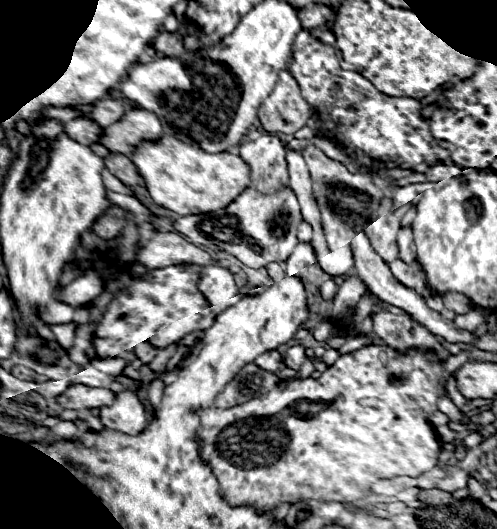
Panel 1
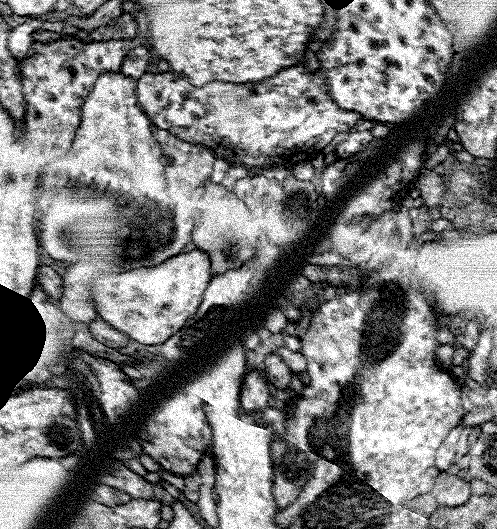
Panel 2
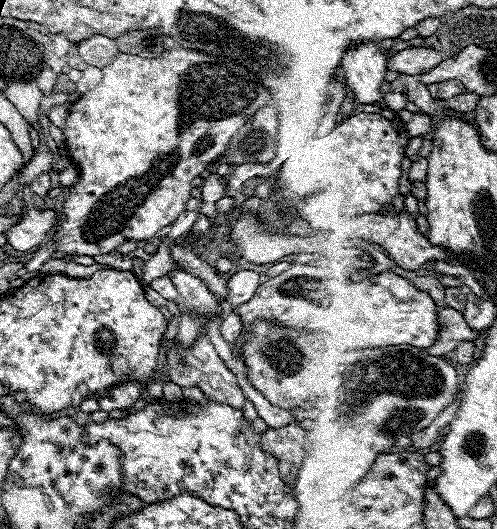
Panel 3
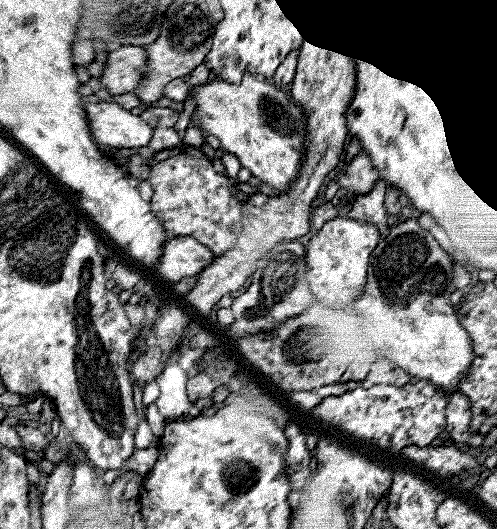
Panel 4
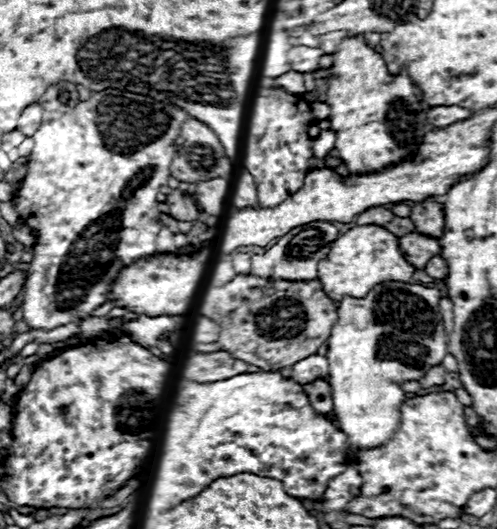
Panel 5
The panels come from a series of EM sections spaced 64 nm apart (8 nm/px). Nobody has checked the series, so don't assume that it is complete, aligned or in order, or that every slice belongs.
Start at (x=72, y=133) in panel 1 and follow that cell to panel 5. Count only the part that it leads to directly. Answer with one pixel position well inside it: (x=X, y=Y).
(x=427, y=216)

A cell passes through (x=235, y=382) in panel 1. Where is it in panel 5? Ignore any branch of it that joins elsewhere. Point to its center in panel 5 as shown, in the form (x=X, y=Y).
(x=200, y=155)

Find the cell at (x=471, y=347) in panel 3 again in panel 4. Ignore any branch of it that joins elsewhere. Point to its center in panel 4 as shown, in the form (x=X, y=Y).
(x=390, y=201)

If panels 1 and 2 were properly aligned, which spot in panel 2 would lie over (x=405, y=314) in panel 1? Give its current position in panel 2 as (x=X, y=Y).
(x=345, y=257)

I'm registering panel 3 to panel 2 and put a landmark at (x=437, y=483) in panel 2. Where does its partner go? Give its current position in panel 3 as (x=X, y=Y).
(x=106, y=55)

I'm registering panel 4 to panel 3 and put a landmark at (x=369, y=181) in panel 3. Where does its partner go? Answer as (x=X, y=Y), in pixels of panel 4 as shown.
(x=213, y=212)

